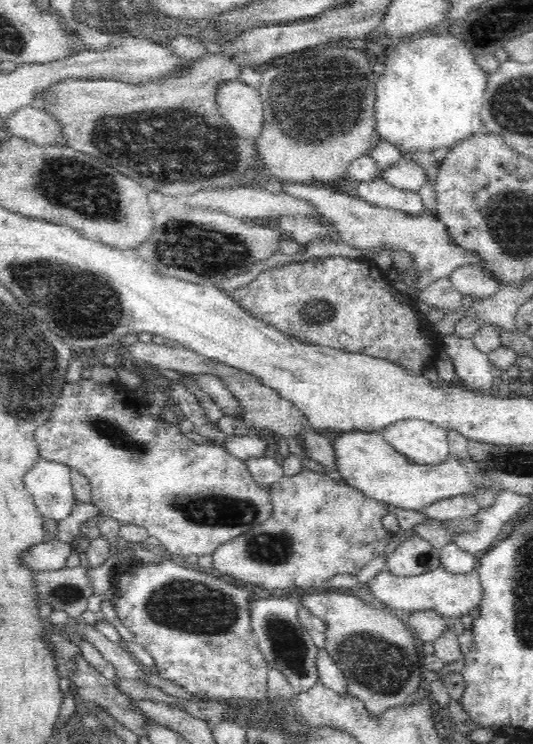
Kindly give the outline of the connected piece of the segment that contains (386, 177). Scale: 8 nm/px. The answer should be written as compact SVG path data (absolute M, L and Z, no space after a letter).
M403 157L393 167L380 171L379 177L392 188L418 194L429 175L414 161L414 157Z

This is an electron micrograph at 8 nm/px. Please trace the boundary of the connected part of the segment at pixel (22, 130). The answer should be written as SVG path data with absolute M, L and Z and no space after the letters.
M35 104L14 112L4 122L3 128L16 137L31 140L38 146L70 148L63 122L52 113L48 113L46 109Z

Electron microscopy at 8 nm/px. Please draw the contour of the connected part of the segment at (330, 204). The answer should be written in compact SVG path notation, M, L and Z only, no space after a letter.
M298 181L275 182L264 185L264 189L274 192L281 191L296 200L303 200L311 204L311 208L328 222L336 225L336 240L342 240L355 248L375 248L380 254L374 257L374 264L378 265L383 271L387 271L392 266L389 252L382 249L383 244L387 248L397 248L406 250L413 254L415 258L416 275L414 279L418 281L420 287L426 286L439 278L450 277L450 274L460 268L460 266L477 266L486 271L488 263L482 259L478 251L460 246L452 239L448 225L442 222L437 216L430 212L414 216L402 209L379 207L360 197L340 193L332 185L304 184Z

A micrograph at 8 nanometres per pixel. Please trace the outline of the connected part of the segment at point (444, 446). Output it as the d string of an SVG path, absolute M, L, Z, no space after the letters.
M400 420L385 427L382 436L414 465L439 466L452 456L448 430L424 420Z

